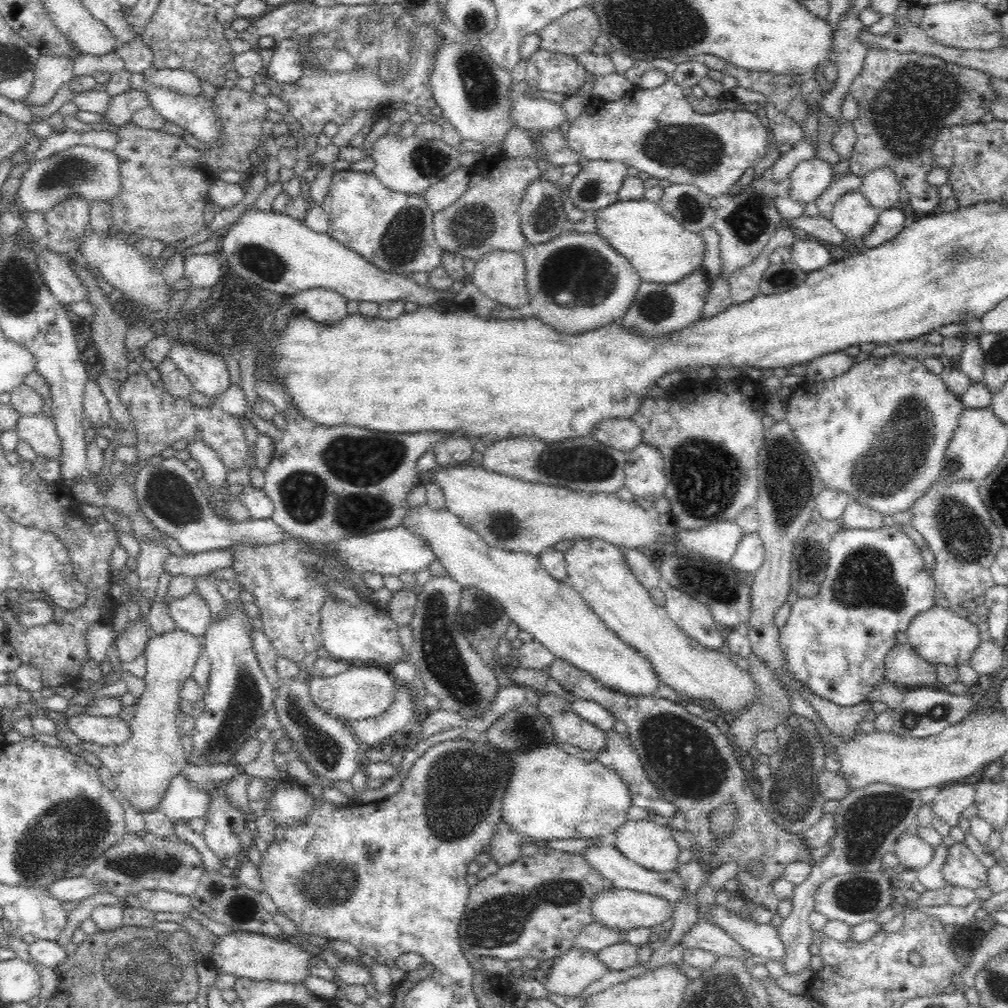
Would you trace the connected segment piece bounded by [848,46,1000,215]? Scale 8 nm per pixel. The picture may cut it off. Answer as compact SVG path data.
M876 46L868 47L862 71L852 80L851 94L857 100L858 115L852 122L857 140L848 172L863 176L876 168L893 170L908 190L912 208L926 215L934 213L942 201L938 187L926 183L935 167L931 149L936 136L942 128L980 123L990 104L1000 98L989 73L936 56Z

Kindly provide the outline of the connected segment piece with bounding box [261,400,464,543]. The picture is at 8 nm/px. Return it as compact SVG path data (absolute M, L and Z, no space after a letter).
M288 400L286 412L286 428L268 430L275 450L270 463L263 470L264 487L261 490L273 503L271 520L276 527L296 539L312 543L338 543L344 538L370 535L401 526L407 514L405 506L408 496L418 482L417 460L428 452L428 448L448 438L464 437L462 431L456 434L446 431L398 434L352 426L328 428L302 416L291 400Z

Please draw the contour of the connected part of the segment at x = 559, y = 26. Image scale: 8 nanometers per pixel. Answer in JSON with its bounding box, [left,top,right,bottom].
[538,6,603,57]

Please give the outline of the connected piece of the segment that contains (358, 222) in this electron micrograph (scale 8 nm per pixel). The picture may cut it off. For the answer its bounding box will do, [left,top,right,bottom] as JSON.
[321,170,442,276]

